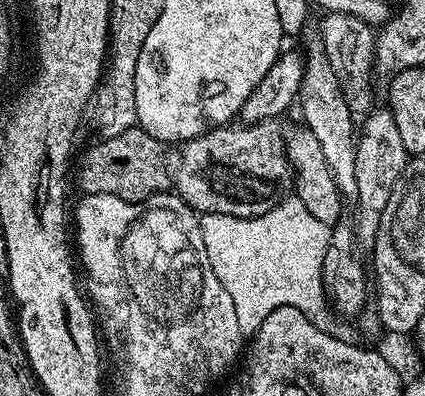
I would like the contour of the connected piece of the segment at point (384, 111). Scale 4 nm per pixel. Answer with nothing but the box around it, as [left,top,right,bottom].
[355,108,407,251]

